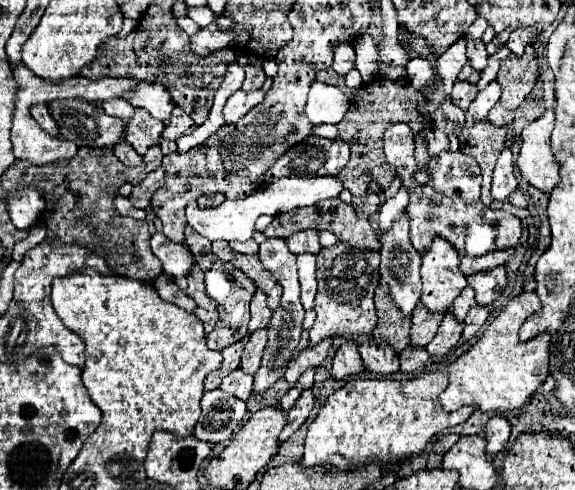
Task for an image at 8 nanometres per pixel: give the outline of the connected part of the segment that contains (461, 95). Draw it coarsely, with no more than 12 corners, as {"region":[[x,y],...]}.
{"region":[[455,82],[451,98],[467,110],[477,96],[471,82]]}

